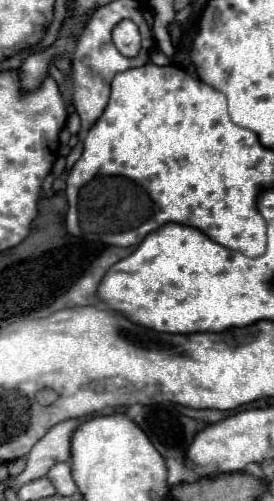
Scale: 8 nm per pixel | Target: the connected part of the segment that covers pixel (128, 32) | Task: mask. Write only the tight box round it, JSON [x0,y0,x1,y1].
[112,20,140,58]

